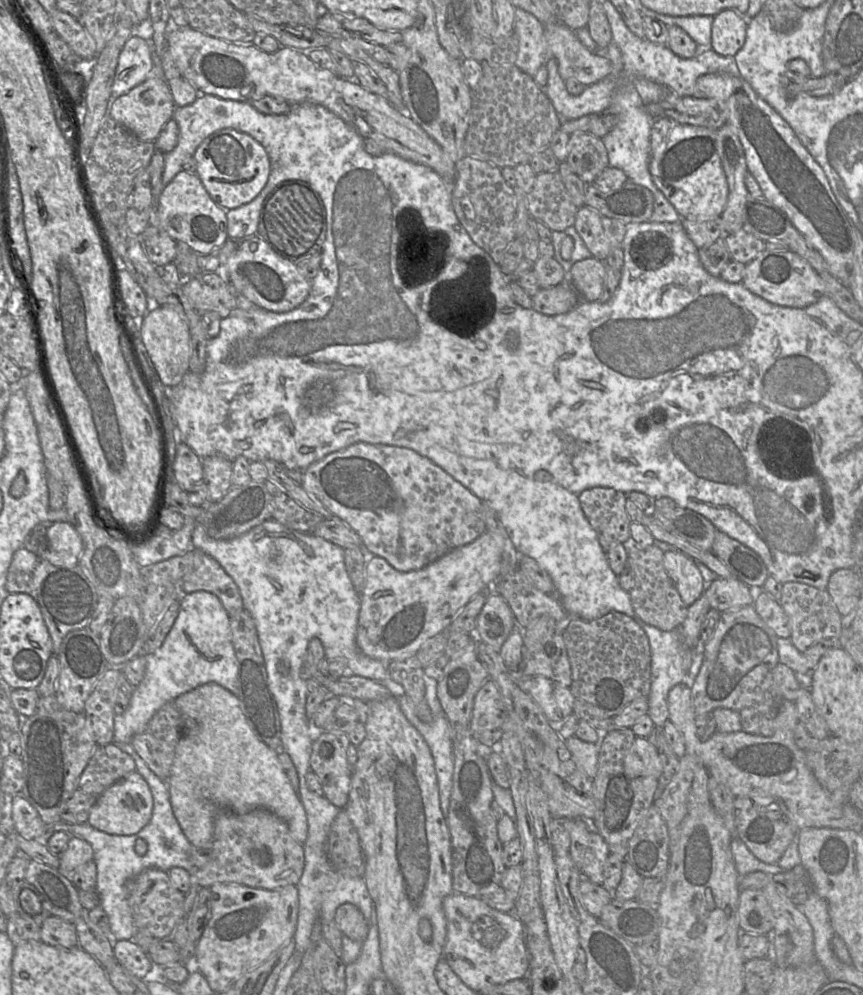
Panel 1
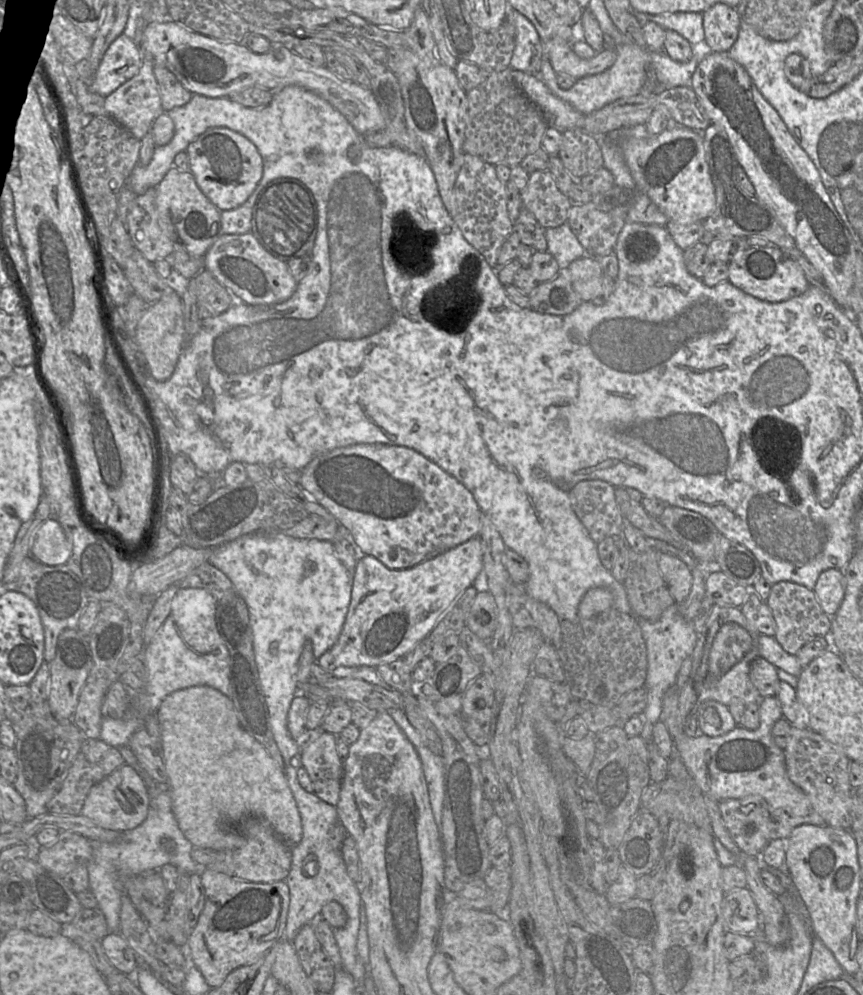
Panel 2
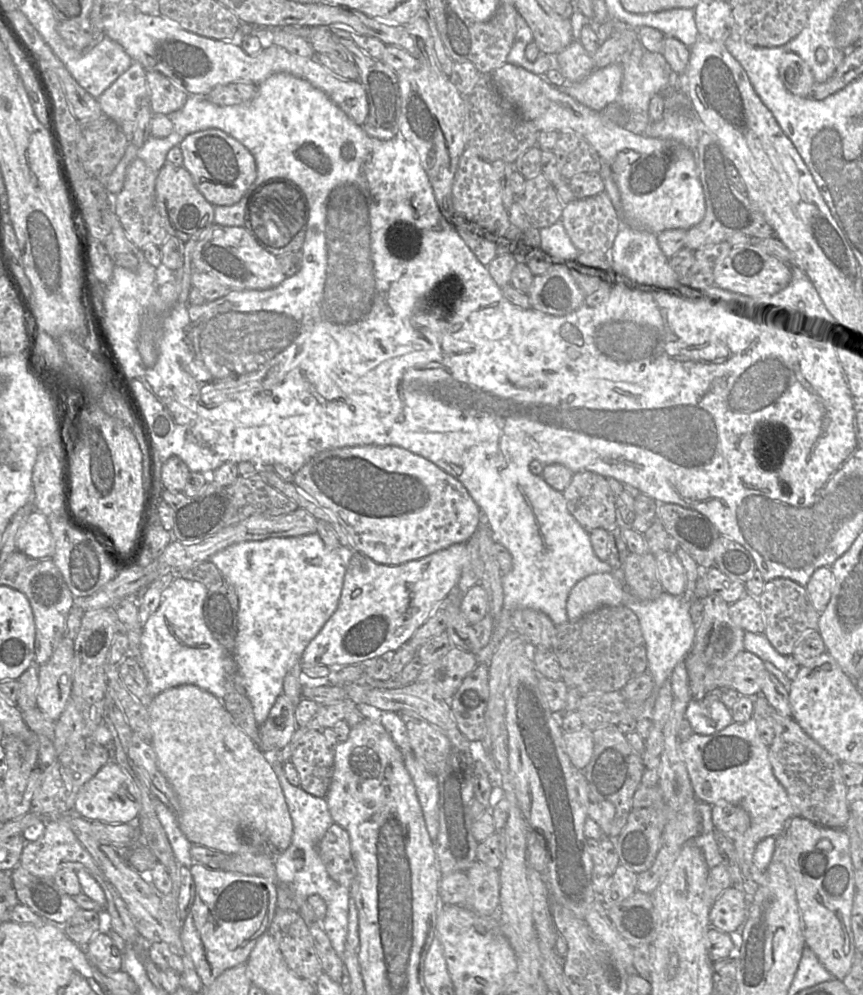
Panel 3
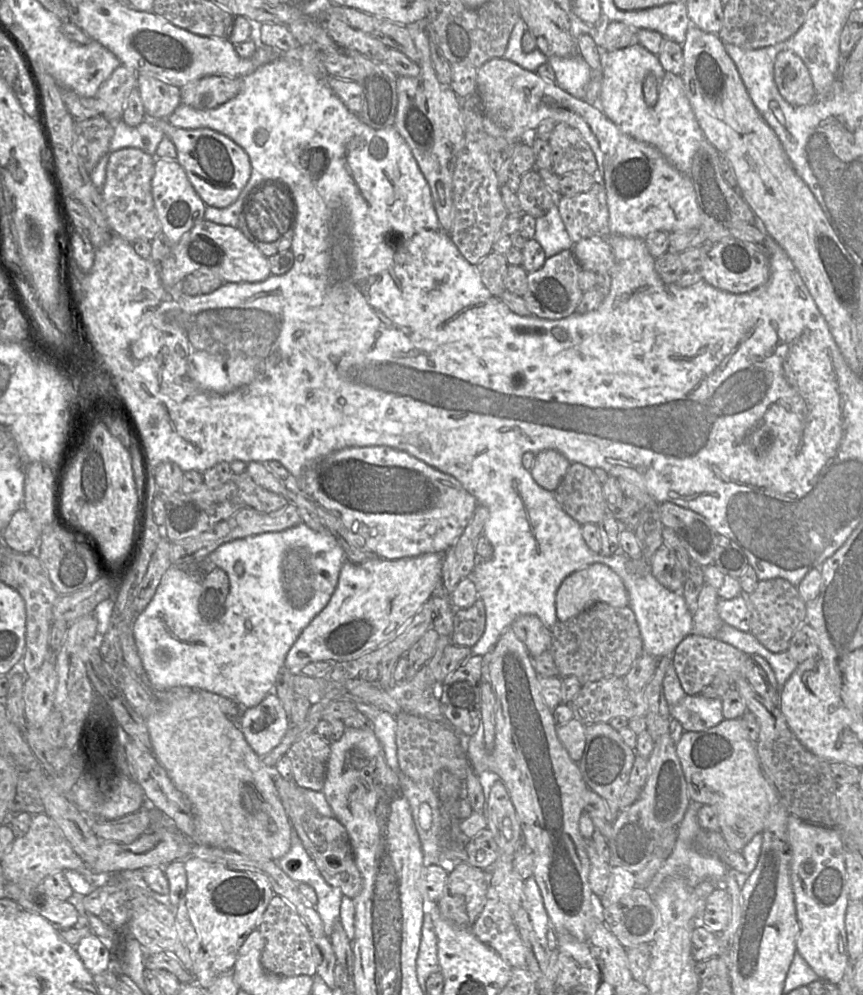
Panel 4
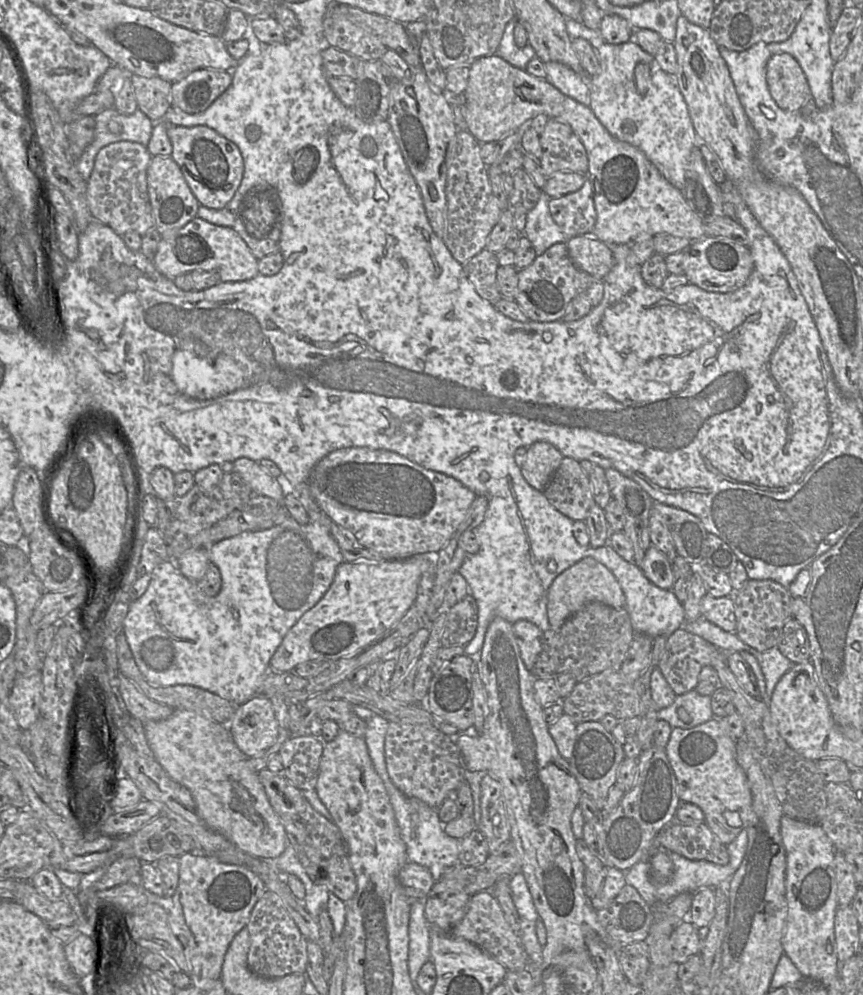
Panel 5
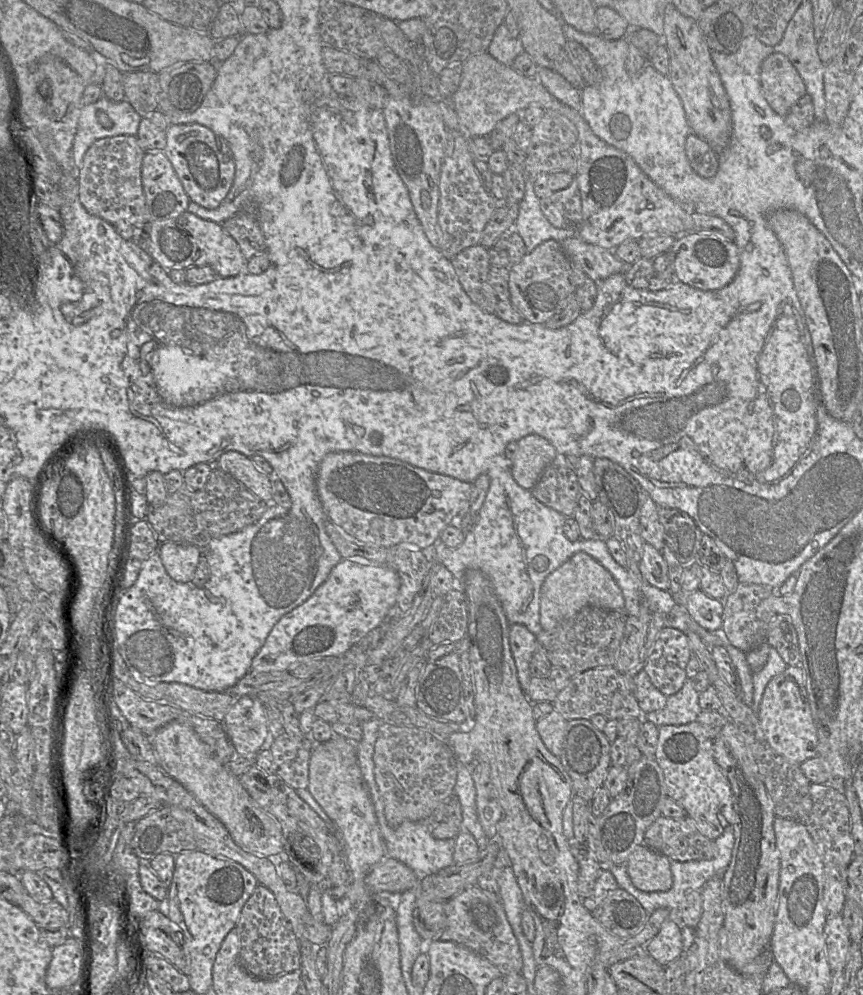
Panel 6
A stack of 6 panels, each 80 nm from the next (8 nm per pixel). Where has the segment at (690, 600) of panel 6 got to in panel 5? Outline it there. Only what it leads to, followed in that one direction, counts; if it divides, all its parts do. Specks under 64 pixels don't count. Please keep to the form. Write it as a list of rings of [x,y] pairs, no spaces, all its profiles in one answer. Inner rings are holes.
[[[706,594],[700,603],[701,618],[726,632],[735,633],[736,617],[731,597],[713,597]]]

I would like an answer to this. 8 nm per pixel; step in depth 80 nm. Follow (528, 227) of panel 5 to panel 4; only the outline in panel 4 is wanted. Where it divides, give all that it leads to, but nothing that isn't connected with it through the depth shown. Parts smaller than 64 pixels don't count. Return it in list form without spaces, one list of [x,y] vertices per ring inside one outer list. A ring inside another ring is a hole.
[[[556,205],[536,219],[534,239],[539,242],[547,258],[563,250],[571,250],[574,246]]]

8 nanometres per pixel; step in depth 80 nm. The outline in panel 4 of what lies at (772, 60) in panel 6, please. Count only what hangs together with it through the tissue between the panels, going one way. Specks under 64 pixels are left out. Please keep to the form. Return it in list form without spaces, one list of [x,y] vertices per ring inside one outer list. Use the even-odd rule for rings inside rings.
[[[778,53],[773,65],[773,76],[780,95],[790,105],[804,106],[814,101],[815,90],[810,73],[794,53]]]

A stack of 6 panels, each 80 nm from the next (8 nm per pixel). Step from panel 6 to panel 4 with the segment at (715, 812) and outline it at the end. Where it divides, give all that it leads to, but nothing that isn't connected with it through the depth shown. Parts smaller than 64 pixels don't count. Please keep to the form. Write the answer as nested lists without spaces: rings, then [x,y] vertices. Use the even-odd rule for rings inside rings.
[[[741,718],[724,719],[718,725],[704,731],[685,731],[676,743],[691,802],[715,808],[719,832],[729,848],[741,853],[757,834],[761,834],[772,805],[778,802],[779,794],[764,775],[757,755],[756,744],[751,741]]]

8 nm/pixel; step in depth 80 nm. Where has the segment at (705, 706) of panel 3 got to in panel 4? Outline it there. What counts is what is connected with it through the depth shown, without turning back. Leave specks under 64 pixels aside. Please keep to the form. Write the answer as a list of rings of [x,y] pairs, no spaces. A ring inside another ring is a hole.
[[[686,695],[671,707],[671,715],[685,731],[704,731],[724,720],[721,698]]]

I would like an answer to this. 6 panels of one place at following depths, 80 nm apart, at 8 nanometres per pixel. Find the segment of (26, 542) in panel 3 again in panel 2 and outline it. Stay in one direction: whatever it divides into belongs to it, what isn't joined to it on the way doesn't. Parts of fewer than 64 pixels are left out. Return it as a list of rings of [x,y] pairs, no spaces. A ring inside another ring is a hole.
[[[55,518],[45,520],[39,527],[30,553],[36,560],[50,566],[66,564],[72,544]]]

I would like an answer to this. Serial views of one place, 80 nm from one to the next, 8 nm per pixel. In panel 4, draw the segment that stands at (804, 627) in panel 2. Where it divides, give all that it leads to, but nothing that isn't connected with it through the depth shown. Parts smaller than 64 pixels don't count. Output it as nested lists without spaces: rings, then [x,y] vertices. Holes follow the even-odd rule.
[[[780,578],[759,581],[746,599],[751,614],[749,632],[771,652],[786,652],[795,632],[806,624],[806,602],[797,587]]]

